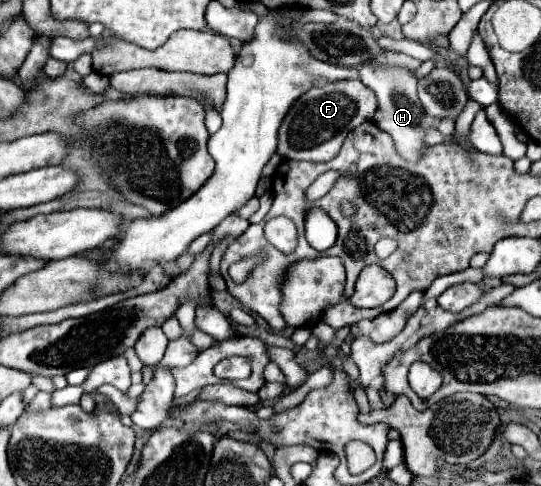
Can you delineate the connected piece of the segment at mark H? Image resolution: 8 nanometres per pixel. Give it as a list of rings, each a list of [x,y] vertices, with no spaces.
[[[364,63],[358,69],[362,75],[362,83],[366,83],[378,97],[378,111],[374,113],[374,123],[392,137],[394,147],[402,159],[418,161],[424,155],[424,149],[428,147],[424,139],[426,139],[428,129],[434,127],[436,119],[426,113],[422,103],[418,103],[416,79],[412,71],[396,69],[396,67],[380,67],[372,71],[370,63]]]

